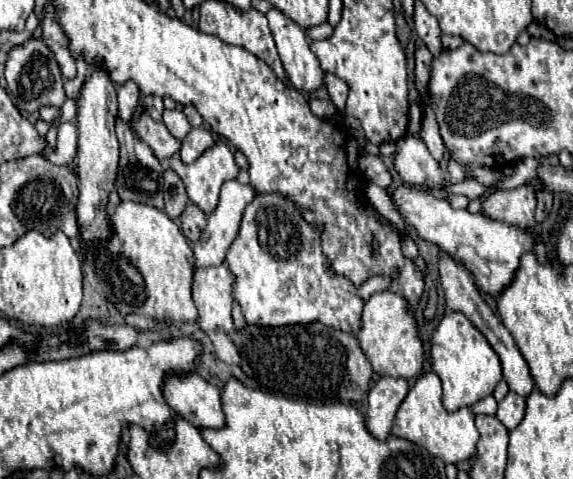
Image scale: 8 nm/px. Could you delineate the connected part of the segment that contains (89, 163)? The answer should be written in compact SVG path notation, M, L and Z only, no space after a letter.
M93 64L91 76L85 80L77 100L77 172L79 172L79 202L77 218L81 226L83 242L89 240L107 240L107 216L105 204L107 196L113 190L117 166L119 166L119 142L115 134L117 120L117 88L109 78L107 70L101 64Z

